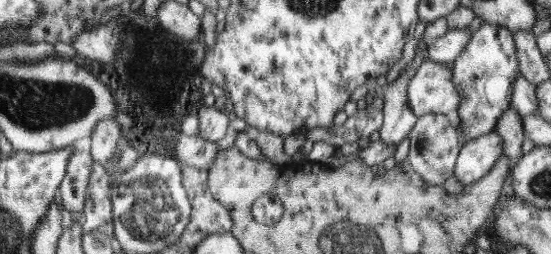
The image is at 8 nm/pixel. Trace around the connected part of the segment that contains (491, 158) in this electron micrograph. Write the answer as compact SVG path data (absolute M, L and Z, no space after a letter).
M495 132L474 138L460 148L453 174L464 186L479 182L503 154L503 140Z

